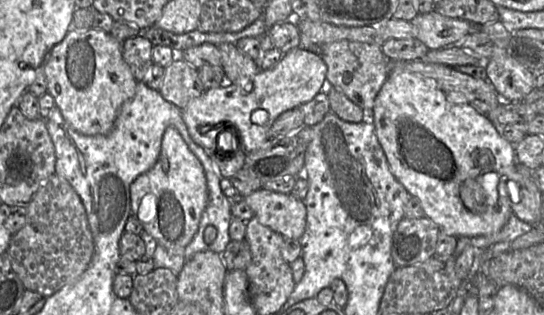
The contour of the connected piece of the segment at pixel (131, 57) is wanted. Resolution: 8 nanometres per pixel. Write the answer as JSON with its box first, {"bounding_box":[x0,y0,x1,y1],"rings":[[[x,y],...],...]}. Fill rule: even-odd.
{"bounding_box":[122,35,154,82],"rings":[[[136,35],[122,42],[122,56],[130,67],[137,82],[145,79],[148,70],[154,64],[152,59],[153,44],[145,37]]]}

